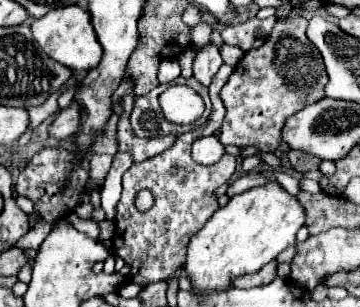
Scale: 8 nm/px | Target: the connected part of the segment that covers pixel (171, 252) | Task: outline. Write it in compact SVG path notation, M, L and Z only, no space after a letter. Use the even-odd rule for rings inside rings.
M222 65L214 81L208 85L208 95L214 109L202 127L180 135L180 139L170 149L142 163L134 163L122 175L124 191L116 205L116 217L114 217L116 233L112 241L114 241L114 253L120 255L132 267L132 271L128 273L128 281L132 283L140 283L142 287L146 287L154 281L166 281L174 277L178 271L182 271L190 237L194 235L194 231L200 231L208 221L208 217L218 209L218 201L212 195L214 189L228 183L228 179L236 171L234 155L224 155L218 163L206 167L190 157L190 147L194 139L202 135L212 135L224 119L226 109L218 93L226 83L226 77L230 77L230 73L232 67ZM142 189L150 189L154 195L154 205L148 211L138 211L134 205L134 199Z

